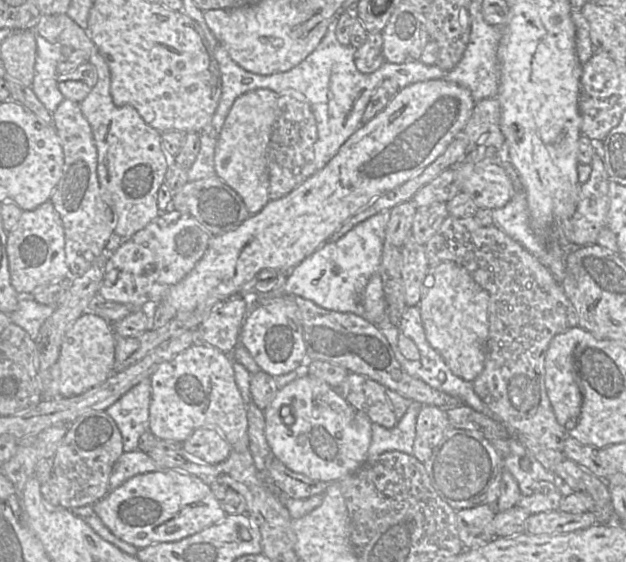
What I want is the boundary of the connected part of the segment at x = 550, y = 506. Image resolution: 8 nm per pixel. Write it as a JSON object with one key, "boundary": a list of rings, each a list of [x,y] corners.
{"boundary":[[[548,481],[534,483],[530,495],[521,495],[517,506],[522,507],[529,514],[553,511],[559,508],[564,495],[570,491],[566,490],[565,484],[557,486]]]}

